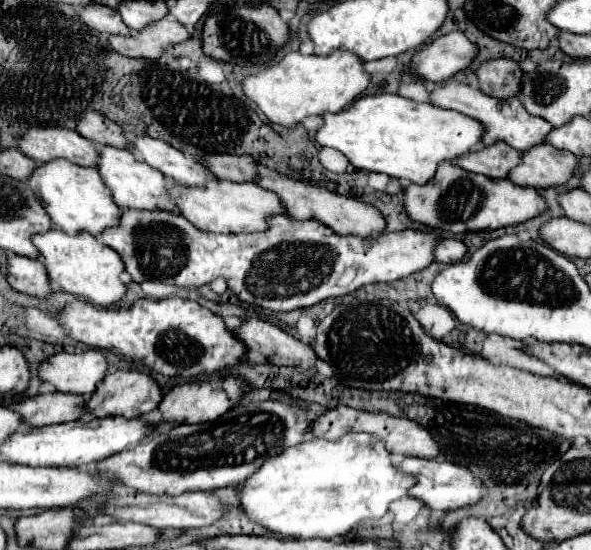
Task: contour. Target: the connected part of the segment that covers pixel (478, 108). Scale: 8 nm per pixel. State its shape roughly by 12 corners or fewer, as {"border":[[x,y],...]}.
{"border":[[447,80],[431,104],[483,124],[481,144],[519,152],[553,128],[517,96],[499,100]]}

